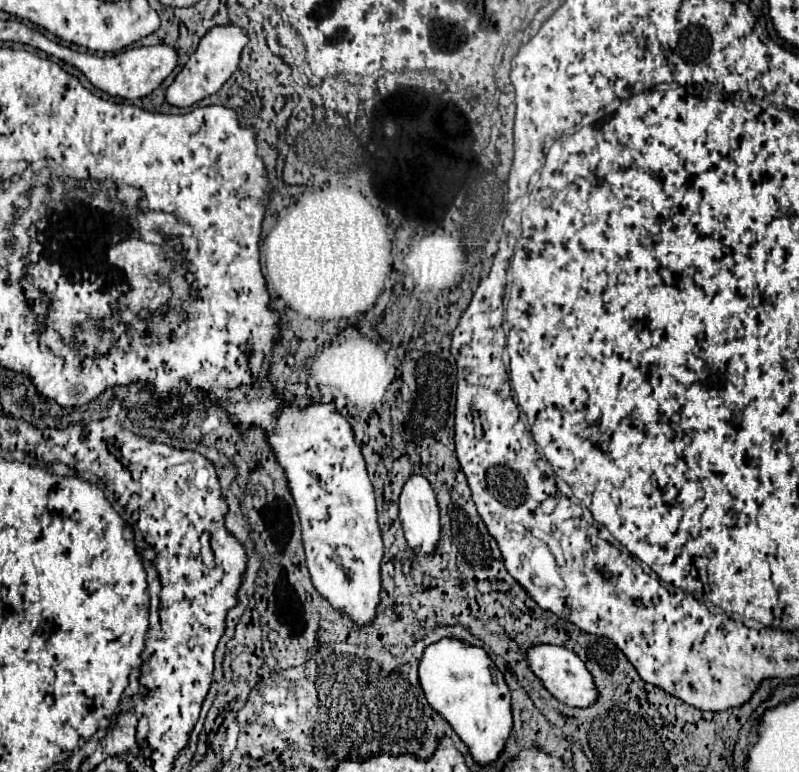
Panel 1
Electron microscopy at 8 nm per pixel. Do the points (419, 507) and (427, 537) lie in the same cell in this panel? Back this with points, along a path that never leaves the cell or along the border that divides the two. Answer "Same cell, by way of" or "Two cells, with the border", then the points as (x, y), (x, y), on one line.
Same cell, by way of (422, 522)

